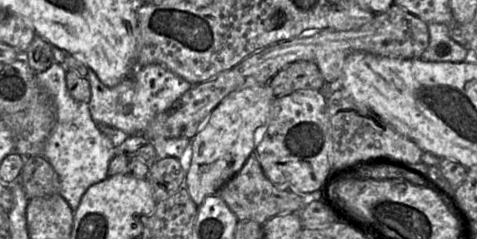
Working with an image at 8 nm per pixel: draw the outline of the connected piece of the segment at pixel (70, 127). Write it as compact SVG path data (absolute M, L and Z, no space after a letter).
M52 62L47 69L36 72L39 84L52 96L57 110L57 119L46 139L42 155L53 166L59 179L59 191L73 213L77 210L86 190L108 177L108 166L115 154L115 145L105 136L92 119L87 103L73 99L66 88L66 68Z

